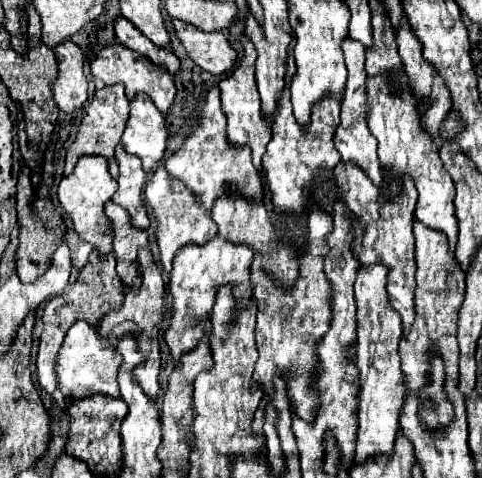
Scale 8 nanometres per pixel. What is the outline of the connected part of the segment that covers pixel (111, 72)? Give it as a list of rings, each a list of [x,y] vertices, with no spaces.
[[[112,44],[108,48],[104,48],[96,60],[92,62],[92,76],[96,80],[102,80],[104,86],[112,86],[112,84],[124,84],[126,86],[126,96],[132,100],[132,96],[136,96],[138,92],[144,92],[152,98],[152,102],[156,104],[156,108],[162,112],[162,114],[168,114],[168,110],[174,106],[174,98],[176,98],[176,86],[174,86],[174,80],[172,76],[156,66],[156,64],[150,64],[150,60],[146,60],[144,56],[128,50],[128,48],[122,48],[120,44]]]

